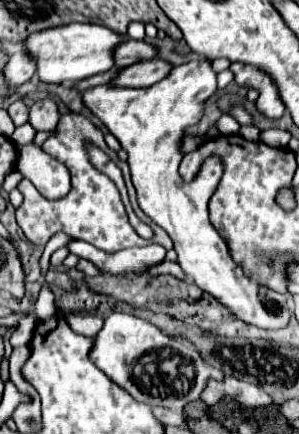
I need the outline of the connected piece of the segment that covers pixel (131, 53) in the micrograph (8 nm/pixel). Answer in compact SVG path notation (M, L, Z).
M125 40L125 42L119 42L119 46L115 46L115 52L113 52L113 60L115 60L115 66L123 68L123 66L131 66L135 62L141 62L141 60L149 60L149 58L155 58L155 48L145 44L143 40L141 42L135 42L135 40Z

